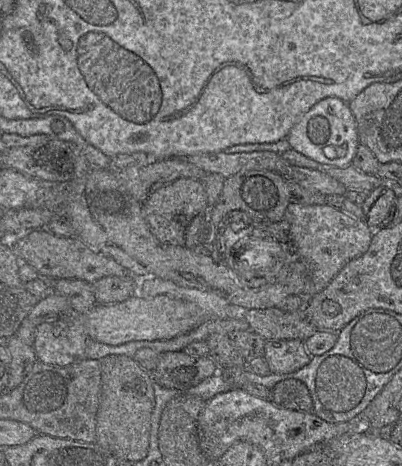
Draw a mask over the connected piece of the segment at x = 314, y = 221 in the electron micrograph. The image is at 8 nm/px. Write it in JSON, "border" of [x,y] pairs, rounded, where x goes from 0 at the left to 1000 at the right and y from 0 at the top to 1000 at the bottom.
{"border":[[[724,436],[709,453],[706,472],[719,481],[721,515],[736,528],[746,554],[764,567],[766,597],[751,631],[759,650],[801,624],[863,564],[915,536],[930,500],[903,470],[881,468],[811,438]]]}

